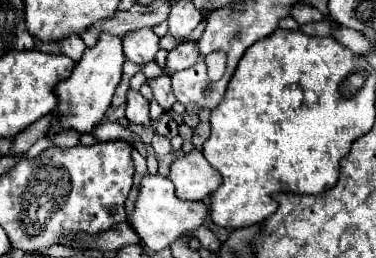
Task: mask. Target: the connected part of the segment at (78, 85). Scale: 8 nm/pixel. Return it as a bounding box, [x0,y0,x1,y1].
[47,34,125,134]

